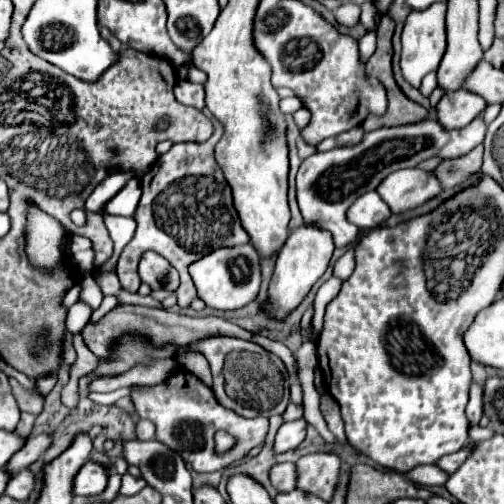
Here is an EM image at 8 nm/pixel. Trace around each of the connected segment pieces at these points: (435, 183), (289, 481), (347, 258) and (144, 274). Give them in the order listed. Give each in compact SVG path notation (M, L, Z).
M408 168L392 172L376 190L382 194L390 210L394 214L400 214L436 198L444 188L434 172Z
M276 464L270 472L270 480L272 484L278 488L278 492L290 492L296 488L296 480L298 480L298 472L296 472L296 464Z
M348 250L336 264L334 264L334 276L342 278L342 280L348 280L352 270L354 270L354 260L352 260L352 250Z
M148 252L144 254L144 258L140 260L140 266L138 266L138 272L140 272L140 278L142 282L146 282L152 290L176 290L180 280L178 280L178 272L170 266L168 260L160 258L156 252Z

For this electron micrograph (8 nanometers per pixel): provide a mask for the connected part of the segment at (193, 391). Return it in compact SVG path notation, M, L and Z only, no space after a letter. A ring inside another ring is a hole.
M178 370L174 376L170 376L166 382L150 388L134 388L132 394L136 414L140 418L148 418L156 424L156 440L164 442L172 450L176 450L186 464L190 464L196 472L218 472L228 468L230 464L242 460L248 456L248 452L256 446L260 446L266 440L268 434L268 418L242 418L236 412L224 408L214 398L214 392L204 386L194 374L186 370ZM218 430L228 430L230 434L236 434L238 446L236 450L230 450L228 454L218 456L212 450L214 434Z

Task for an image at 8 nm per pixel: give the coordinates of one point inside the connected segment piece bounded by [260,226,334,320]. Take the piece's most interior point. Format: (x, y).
(305, 256)

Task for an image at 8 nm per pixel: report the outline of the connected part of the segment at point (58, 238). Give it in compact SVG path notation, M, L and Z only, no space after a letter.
M34 206L28 210L26 254L34 268L54 268L64 260L66 234L62 226Z

